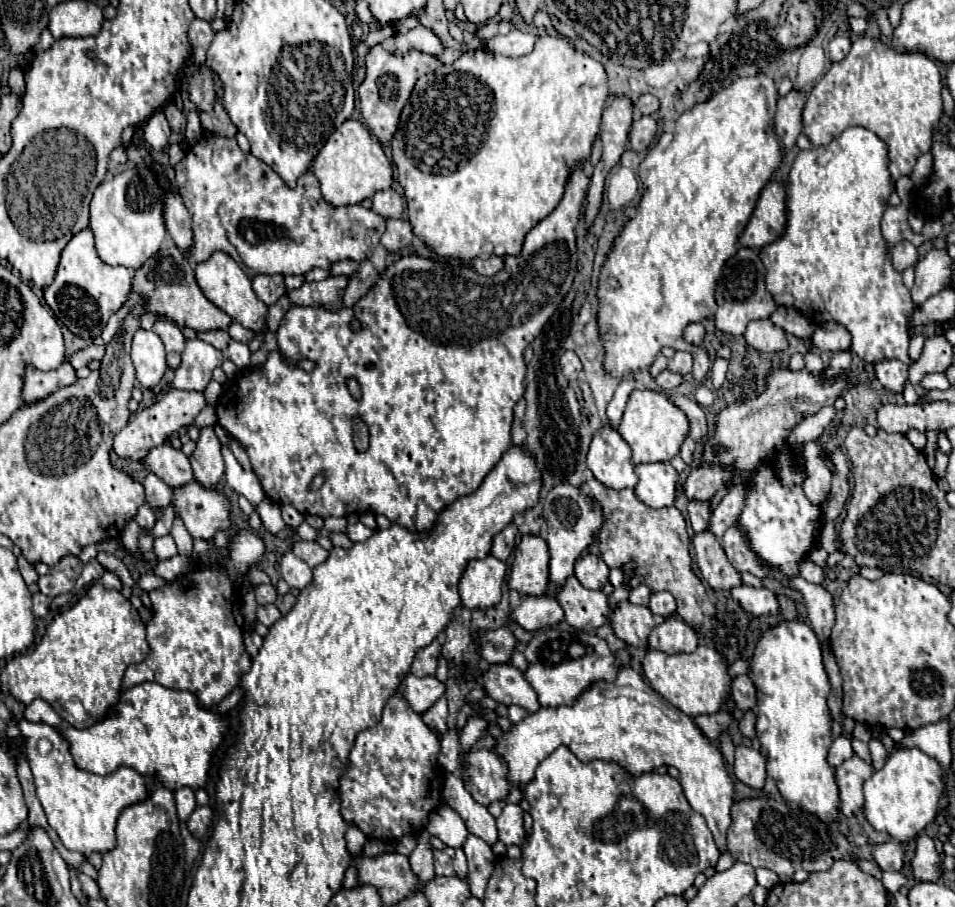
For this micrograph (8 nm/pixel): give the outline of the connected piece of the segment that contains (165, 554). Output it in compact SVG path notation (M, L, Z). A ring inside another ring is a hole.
M171 535L165 537L157 537L153 541L153 553L157 555L157 559L171 559L173 555L177 555L177 547Z

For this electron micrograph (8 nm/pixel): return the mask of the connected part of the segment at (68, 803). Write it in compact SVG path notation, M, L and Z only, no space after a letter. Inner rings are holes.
M21 719L19 729L27 739L27 761L35 777L37 797L61 843L69 851L81 851L85 855L103 855L111 851L115 847L115 823L121 811L149 797L147 779L129 767L119 767L115 773L105 777L81 771L69 755L67 741L55 727ZM40 739L43 739L43 745L38 745Z

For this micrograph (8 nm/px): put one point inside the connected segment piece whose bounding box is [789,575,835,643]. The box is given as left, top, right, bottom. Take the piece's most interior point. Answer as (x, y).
(819, 602)

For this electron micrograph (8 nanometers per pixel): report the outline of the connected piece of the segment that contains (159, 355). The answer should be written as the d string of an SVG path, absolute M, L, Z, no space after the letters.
M139 329L133 335L131 359L137 379L145 389L153 389L167 371L163 341L153 331Z

